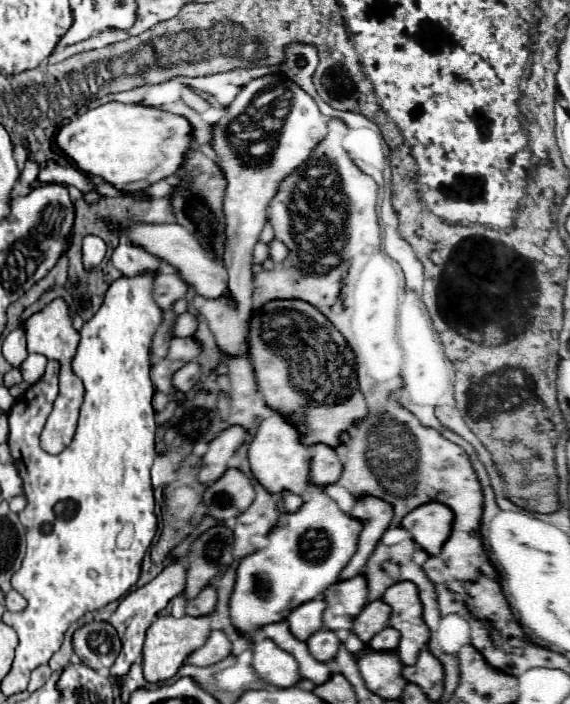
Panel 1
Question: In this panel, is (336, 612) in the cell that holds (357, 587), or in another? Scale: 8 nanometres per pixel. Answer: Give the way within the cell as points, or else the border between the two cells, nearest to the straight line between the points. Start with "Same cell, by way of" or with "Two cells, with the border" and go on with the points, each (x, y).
Same cell, by way of (332, 606)

